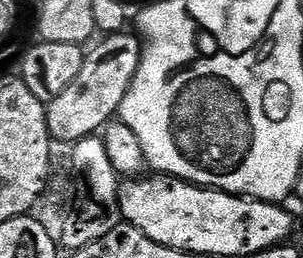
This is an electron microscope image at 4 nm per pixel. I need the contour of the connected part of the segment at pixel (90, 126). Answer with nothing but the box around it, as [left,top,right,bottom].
[46,33,143,145]

